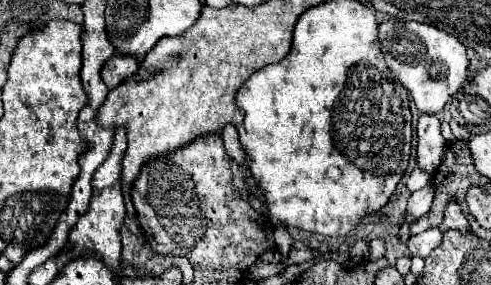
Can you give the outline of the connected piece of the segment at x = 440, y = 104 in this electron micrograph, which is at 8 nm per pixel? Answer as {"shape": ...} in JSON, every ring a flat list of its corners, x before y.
{"shape":[[388,19,378,25,378,41,396,81,410,91,422,113,440,113,448,99,466,83,466,69,470,63,466,47,460,39,440,31,438,27,416,21]]}

